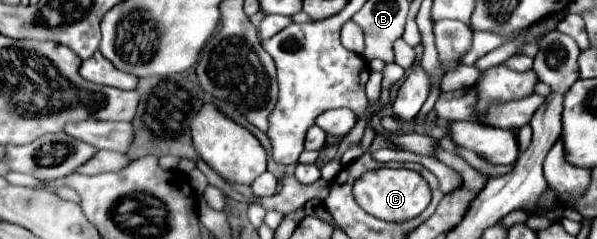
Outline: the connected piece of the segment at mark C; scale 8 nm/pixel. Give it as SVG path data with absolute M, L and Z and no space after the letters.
M380 167L370 173L364 173L354 183L354 199L366 213L382 219L382 221L408 221L420 215L430 205L430 187L420 173L408 169L388 169Z

